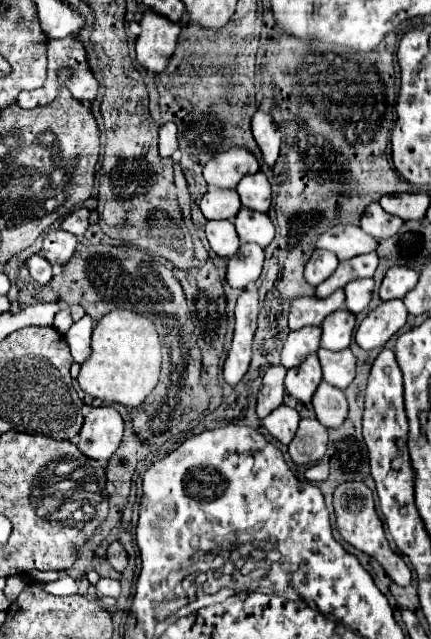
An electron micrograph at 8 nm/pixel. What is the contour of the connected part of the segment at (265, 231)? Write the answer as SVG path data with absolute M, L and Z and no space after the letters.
M242 207L234 219L238 237L242 243L258 243L260 247L270 245L274 239L274 225L266 213L250 211L250 207Z

